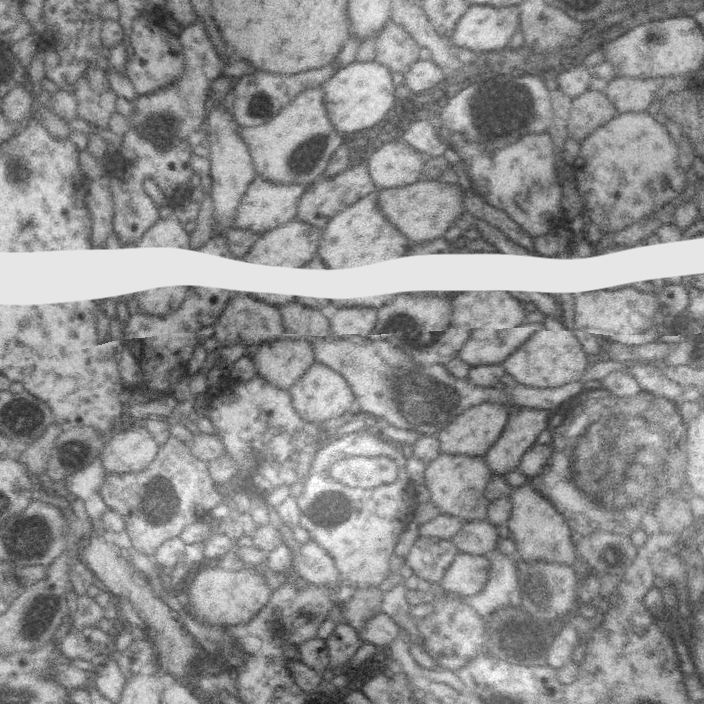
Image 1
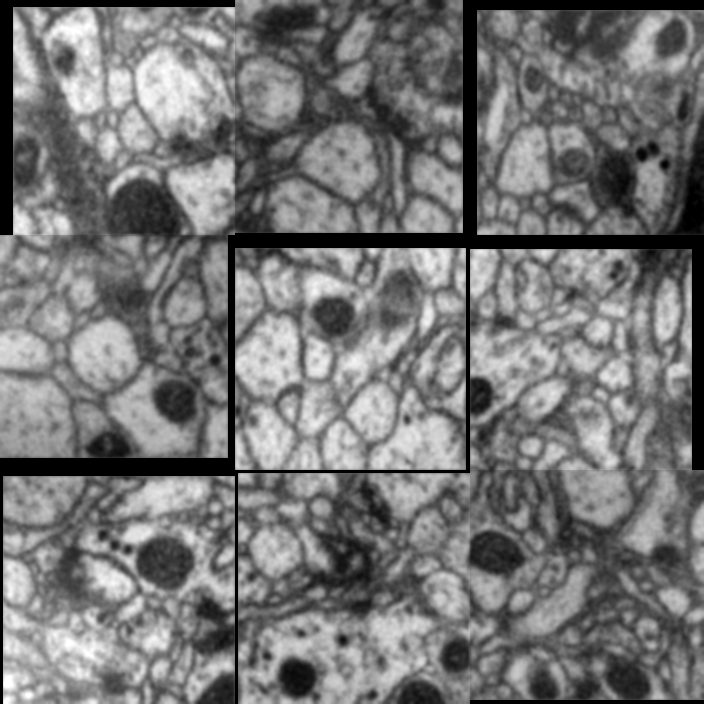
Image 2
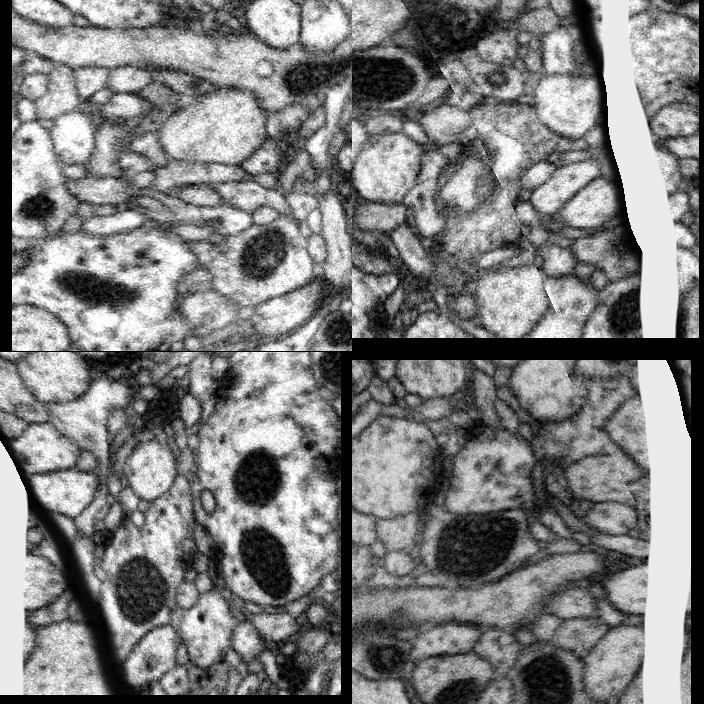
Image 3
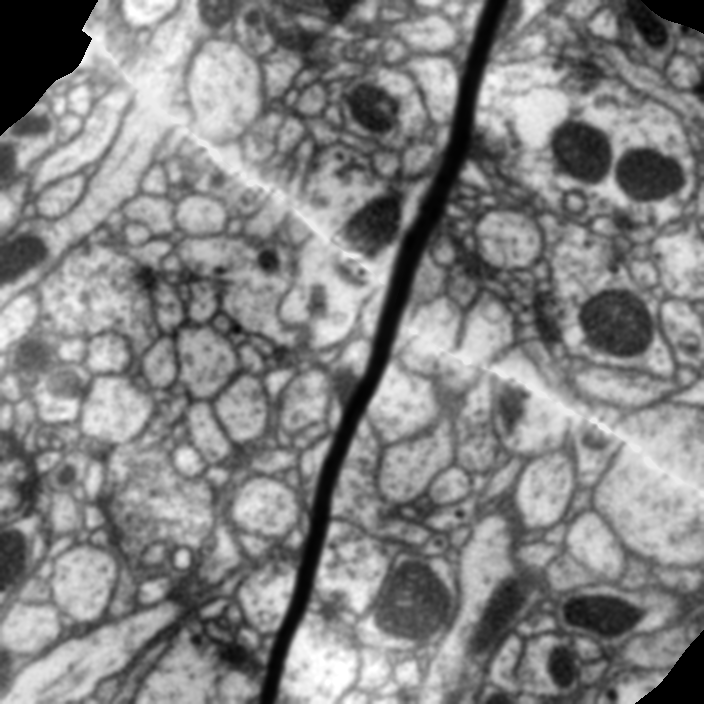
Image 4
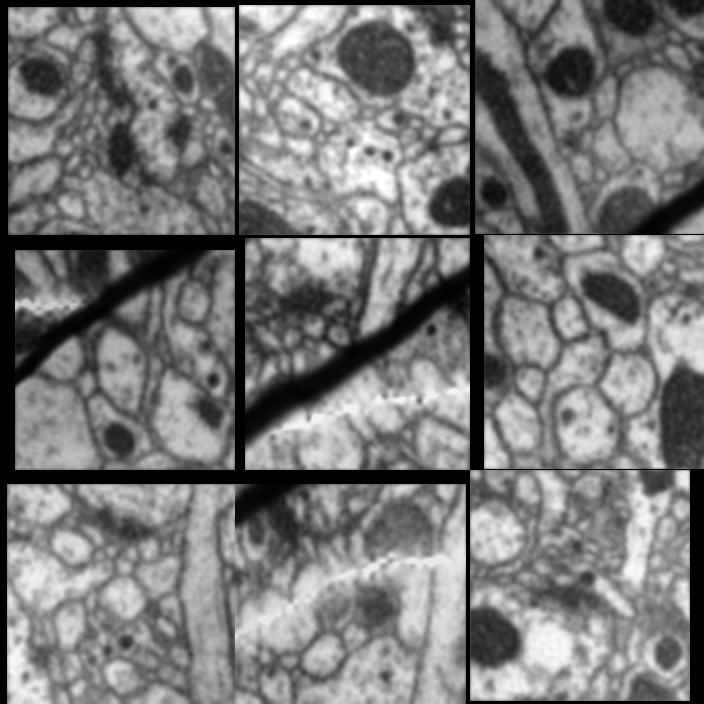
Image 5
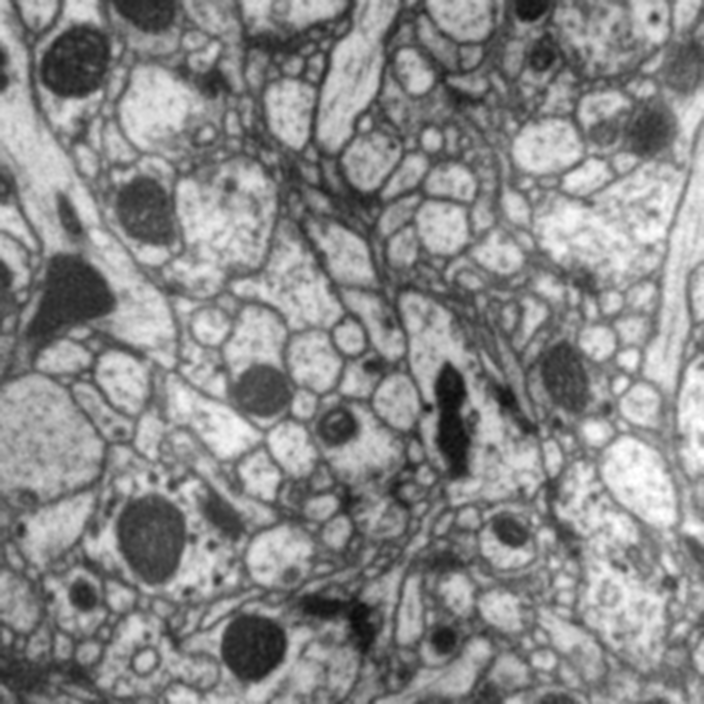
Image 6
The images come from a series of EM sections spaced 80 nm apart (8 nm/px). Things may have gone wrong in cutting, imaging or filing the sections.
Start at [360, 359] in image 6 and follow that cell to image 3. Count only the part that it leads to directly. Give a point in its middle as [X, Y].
[0, 385]

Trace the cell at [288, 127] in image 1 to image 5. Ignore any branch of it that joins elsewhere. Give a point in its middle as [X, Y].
[190, 424]

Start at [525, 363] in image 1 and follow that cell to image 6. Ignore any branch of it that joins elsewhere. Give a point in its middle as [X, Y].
[369, 161]

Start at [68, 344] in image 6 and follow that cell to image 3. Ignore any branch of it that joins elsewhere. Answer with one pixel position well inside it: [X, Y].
[614, 662]

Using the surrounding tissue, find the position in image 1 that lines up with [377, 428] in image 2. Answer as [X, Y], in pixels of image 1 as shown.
[303, 400]

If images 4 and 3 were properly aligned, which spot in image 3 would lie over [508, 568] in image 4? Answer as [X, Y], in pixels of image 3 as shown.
[557, 595]

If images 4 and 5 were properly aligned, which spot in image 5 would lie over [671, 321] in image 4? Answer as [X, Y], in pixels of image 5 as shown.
[337, 93]

